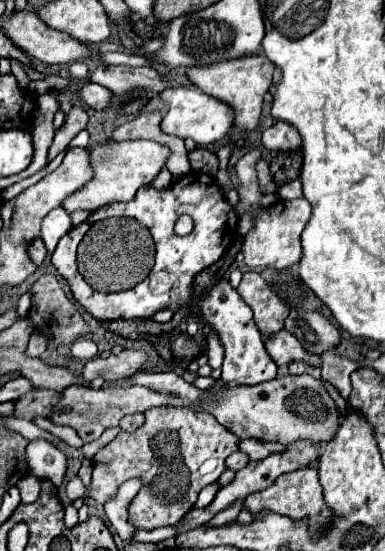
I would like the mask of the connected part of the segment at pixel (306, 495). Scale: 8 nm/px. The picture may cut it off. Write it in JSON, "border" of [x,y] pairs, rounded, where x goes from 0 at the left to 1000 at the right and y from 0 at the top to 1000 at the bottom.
{"border":[[[782,849],[782,853],[730,860],[694,889],[644,900],[631,911],[631,922],[647,926],[657,936],[668,936],[681,926],[709,926],[730,936],[751,936],[766,944],[797,936],[808,958],[823,958],[823,962],[834,962],[860,940],[860,926],[839,907],[839,886],[823,868],[823,849]]]}

